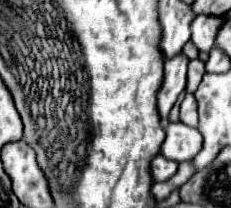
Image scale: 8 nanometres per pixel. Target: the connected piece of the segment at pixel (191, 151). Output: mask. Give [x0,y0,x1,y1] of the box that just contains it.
[162,123,202,163]

